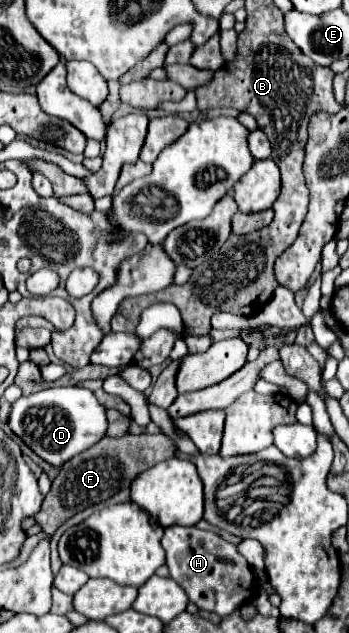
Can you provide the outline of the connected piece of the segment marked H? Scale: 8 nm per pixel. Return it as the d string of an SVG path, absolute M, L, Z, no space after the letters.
M169 526L161 544L167 554L167 568L171 578L181 584L185 594L201 610L217 612L219 616L229 616L235 608L255 594L255 576L247 560L237 552L235 544L225 542L215 532L197 530L195 526Z

